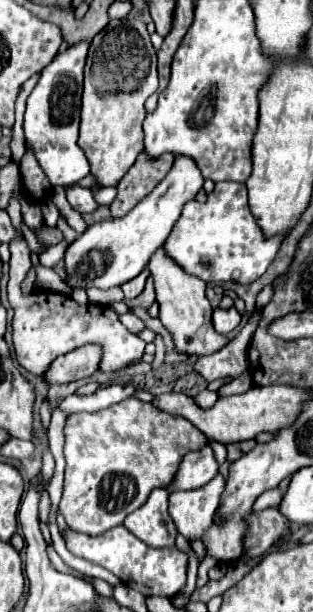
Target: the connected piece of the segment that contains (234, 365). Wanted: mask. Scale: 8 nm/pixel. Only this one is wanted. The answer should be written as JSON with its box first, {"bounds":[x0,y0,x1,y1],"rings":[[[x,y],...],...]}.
{"bounds":[196,307,262,383],"rings":[[[262,307],[256,309],[246,325],[238,331],[238,335],[234,335],[230,339],[230,343],[226,347],[222,347],[220,351],[198,359],[196,363],[196,373],[200,373],[208,383],[220,377],[238,377],[246,367],[248,367],[248,345],[252,341],[254,331],[258,329],[258,323],[262,319]]]}

